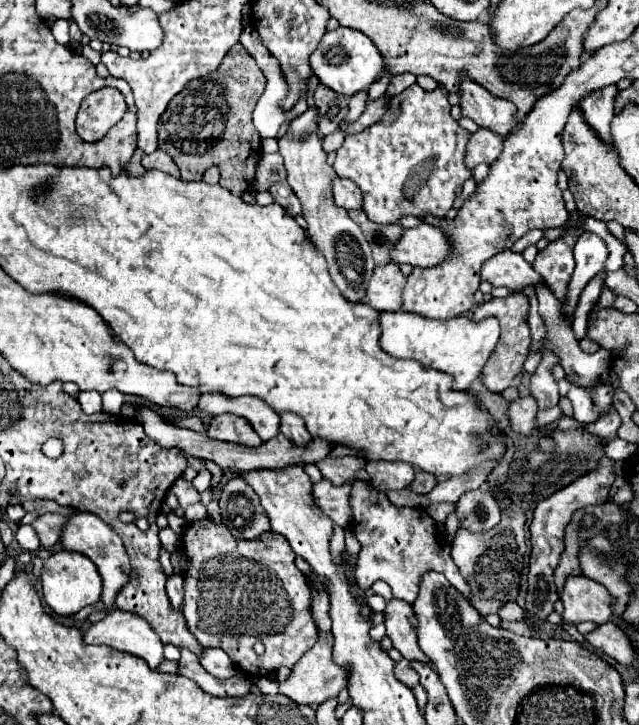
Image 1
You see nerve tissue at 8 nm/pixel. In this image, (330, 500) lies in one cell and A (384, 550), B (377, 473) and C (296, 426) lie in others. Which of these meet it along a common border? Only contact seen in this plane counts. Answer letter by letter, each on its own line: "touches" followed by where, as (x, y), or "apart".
A: touches (350, 504)
B: apart
C: apart

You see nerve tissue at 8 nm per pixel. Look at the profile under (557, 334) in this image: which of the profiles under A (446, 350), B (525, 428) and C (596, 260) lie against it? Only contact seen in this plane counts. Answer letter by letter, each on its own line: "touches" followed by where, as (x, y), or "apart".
A: apart
B: apart
C: touches (564, 314)

